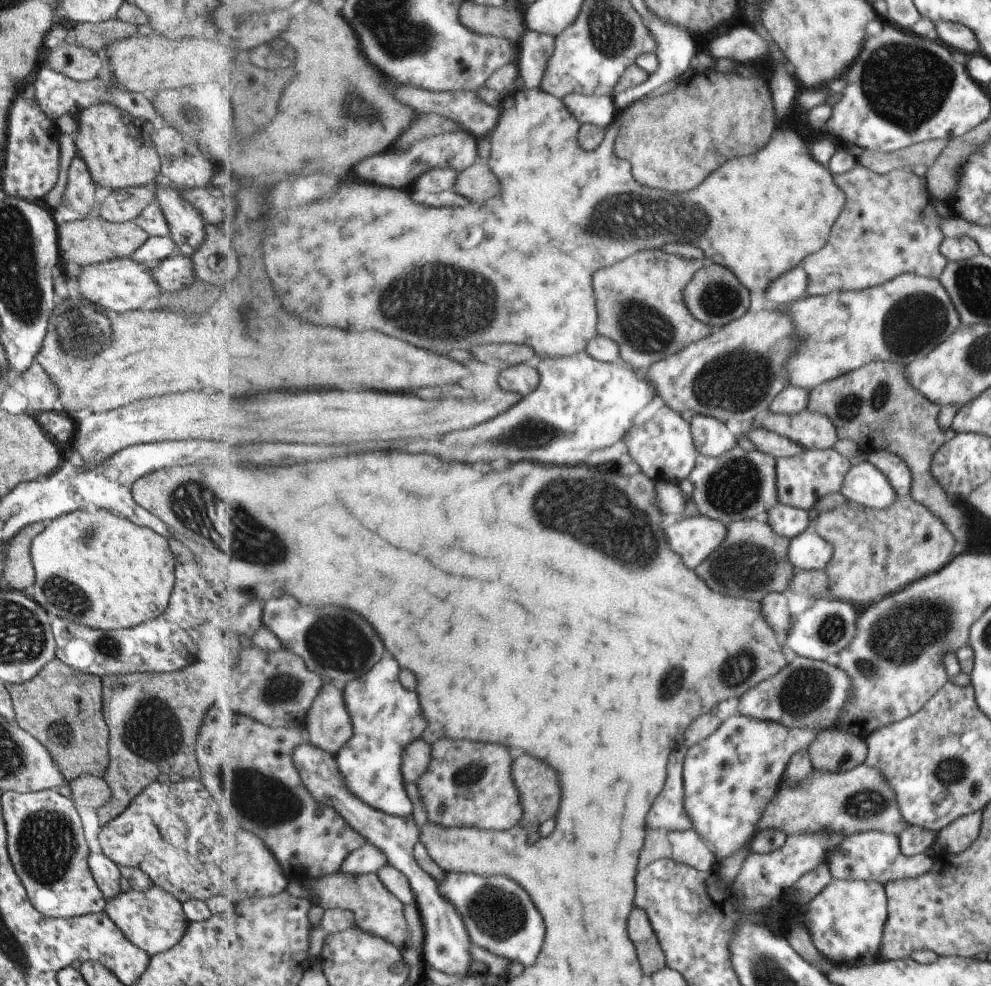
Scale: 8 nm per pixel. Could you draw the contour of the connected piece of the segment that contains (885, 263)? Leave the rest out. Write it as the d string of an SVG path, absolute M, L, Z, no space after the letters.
M858 162L849 172L835 176L835 182L845 191L846 205L839 215L838 221L834 224L830 241L821 250L810 254L801 264L809 277L806 292L807 296L814 297L815 295L824 295L833 291L860 291L873 288L874 286L885 284L891 277L901 276L903 273L911 273L921 277L931 277L932 279L936 279L943 274L943 268L947 265L947 260L943 258L943 255L939 252L939 246L941 246L942 238L947 238L948 236L941 234L941 228L939 228L936 222L937 212L935 212L935 208L933 208L933 198L930 195L925 196L925 194L923 194L923 192L927 192L927 190L923 190L919 185L918 179L915 178L915 176L919 177L919 174L920 172L913 170L913 168L909 170L909 168L905 166L896 165L887 174L882 175Z

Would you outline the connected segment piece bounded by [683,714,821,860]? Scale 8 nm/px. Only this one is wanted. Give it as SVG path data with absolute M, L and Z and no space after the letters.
M733 715L725 719L721 726L706 739L688 747L683 776L686 786L686 809L691 817L694 829L707 837L717 850L718 860L738 853L746 846L751 846L750 840L755 838L754 832L758 829L758 820L766 812L766 806L771 804L781 789L783 772L791 760L791 756L804 748L808 752L810 746L817 741L817 729L792 729L783 723L756 719L747 715Z

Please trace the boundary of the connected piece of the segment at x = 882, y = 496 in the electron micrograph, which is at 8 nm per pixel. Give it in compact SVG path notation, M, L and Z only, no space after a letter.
M858 459L848 470L840 493L849 501L867 505L870 509L887 508L895 496L882 470L867 460Z

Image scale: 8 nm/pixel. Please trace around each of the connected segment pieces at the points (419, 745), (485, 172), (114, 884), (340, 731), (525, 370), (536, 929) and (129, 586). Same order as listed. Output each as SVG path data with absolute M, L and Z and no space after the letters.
M423 738L408 746L402 758L402 771L407 783L415 784L427 772L432 761L432 746L433 744Z
M485 162L475 163L458 172L453 190L475 202L484 203L493 198L497 194L497 176L489 168Z
M90 852L88 854L88 865L93 880L105 901L111 900L120 892L122 894L124 883L117 865L113 864L102 852Z
M333 683L324 684L320 695L315 699L304 726L309 742L324 748L331 754L337 754L342 746L354 736L354 722L346 705L345 690Z
M528 361L501 370L499 382L503 390L524 397L538 389L540 379L535 362Z
M472 872L443 873L444 880L438 882L440 891L459 911L473 943L494 955L522 962L519 968L524 969L537 960L545 938L545 920L524 886L509 875L488 877Z
M97 509L94 512L77 511L64 515L59 515L31 541L29 547L30 559L34 568L34 586L32 599L49 615L78 624L90 629L110 631L126 629L147 622L149 619L157 618L166 608L174 590L174 568L175 557L169 549L167 539L159 536L150 528L137 526L130 520L119 515L114 515L112 511Z

